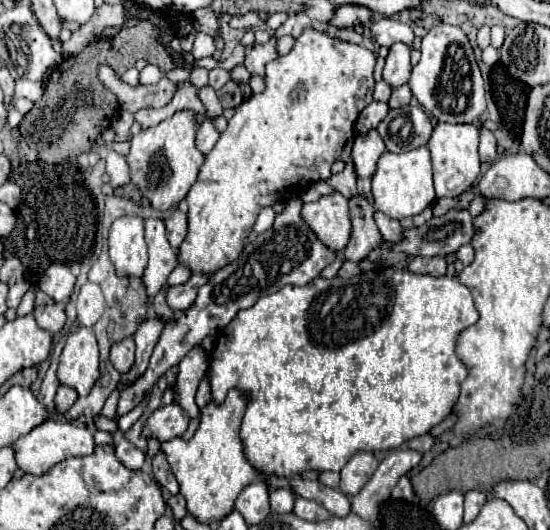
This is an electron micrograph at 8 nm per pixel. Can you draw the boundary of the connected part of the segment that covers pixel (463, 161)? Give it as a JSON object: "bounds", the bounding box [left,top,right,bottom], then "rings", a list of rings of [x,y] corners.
{"bounds":[429,122,479,198],"rings":[[[437,122],[429,138],[429,150],[433,160],[433,180],[437,198],[455,198],[467,192],[479,176],[479,130],[473,124],[449,124]]]}

